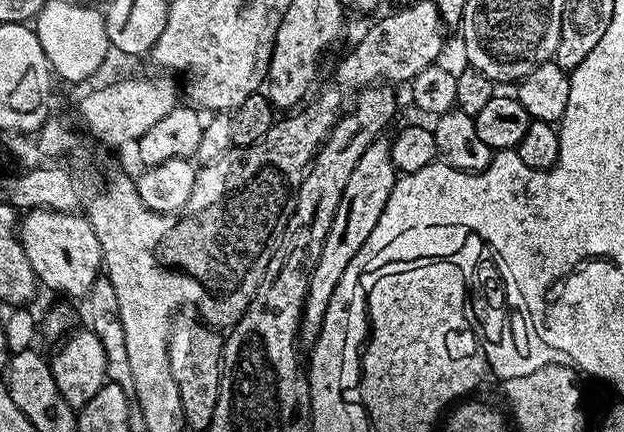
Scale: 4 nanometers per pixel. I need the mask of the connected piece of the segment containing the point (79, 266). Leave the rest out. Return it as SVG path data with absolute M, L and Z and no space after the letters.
M29 208L23 213L22 219L18 224L18 231L20 233L20 241L22 246L26 250L26 258L30 262L30 266L34 266L34 274L36 275L37 281L41 285L44 284L48 288L53 288L56 292L65 292L68 296L80 296L80 298L87 297L88 292L92 288L92 284L96 281L97 276L101 275L102 272L102 261L100 258L100 247L98 246L98 234L94 234L94 226L90 226L87 215L79 214L76 216L75 211L70 212L55 212L53 208Z

